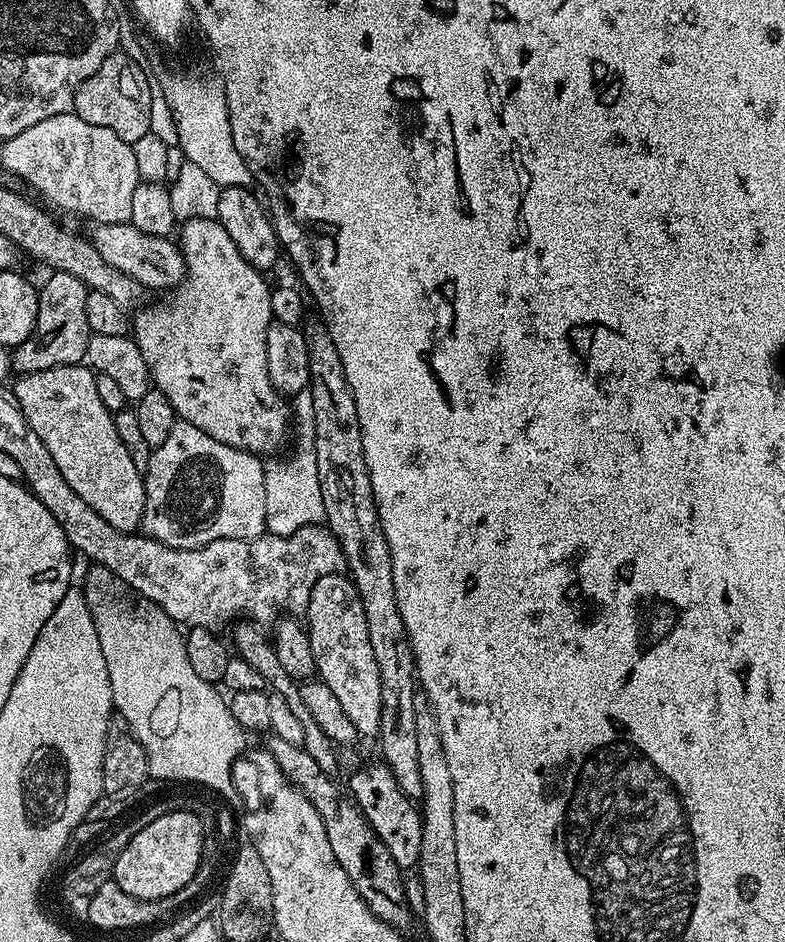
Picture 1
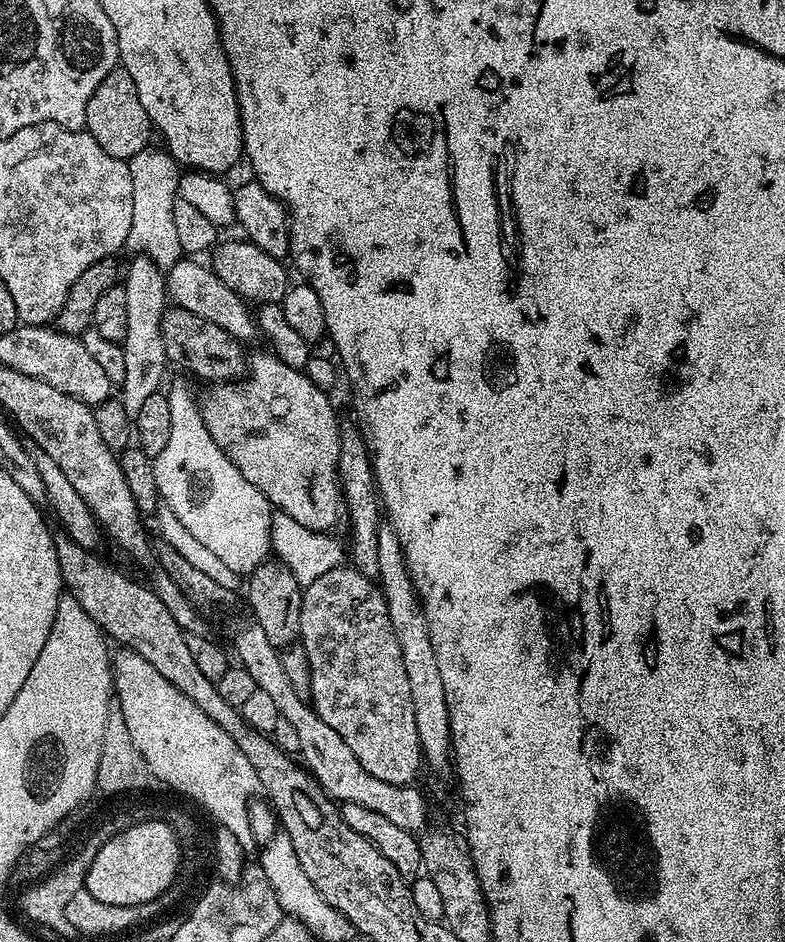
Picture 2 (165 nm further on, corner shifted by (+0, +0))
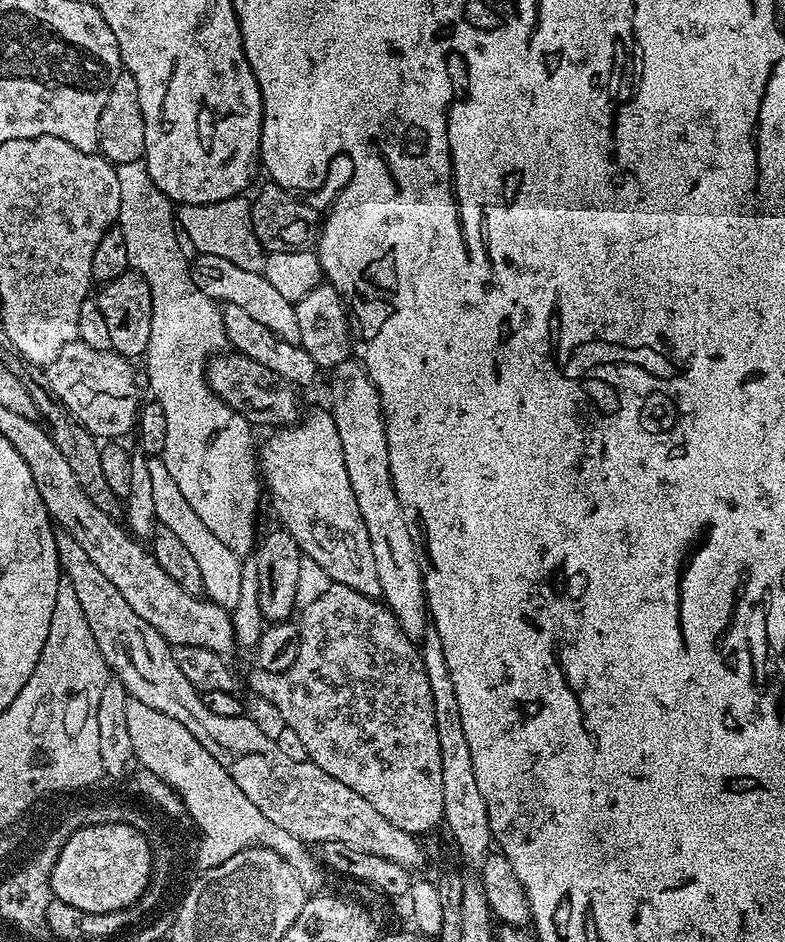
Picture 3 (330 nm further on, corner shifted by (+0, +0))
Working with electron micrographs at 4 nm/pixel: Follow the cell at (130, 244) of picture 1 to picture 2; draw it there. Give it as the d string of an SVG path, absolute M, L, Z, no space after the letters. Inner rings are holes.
M182 258L167 269L166 291L169 301L175 307L190 310L190 314L198 314L198 318L206 318L206 322L214 322L214 326L222 326L226 334L241 342L249 342L258 336L258 320L249 301L230 290L230 286L226 286L226 282L222 282L222 278L218 278L218 274L207 263L199 262L196 258Z

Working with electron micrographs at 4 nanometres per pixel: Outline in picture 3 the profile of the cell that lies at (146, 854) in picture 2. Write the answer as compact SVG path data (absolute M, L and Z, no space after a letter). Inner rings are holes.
M91 824L80 828L62 846L50 886L55 899L83 912L117 912L136 903L152 876L152 847L147 836L126 824Z

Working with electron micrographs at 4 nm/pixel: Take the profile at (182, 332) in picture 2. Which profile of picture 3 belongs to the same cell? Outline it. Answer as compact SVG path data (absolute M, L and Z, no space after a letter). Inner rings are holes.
M225 350L212 357L206 364L208 385L226 406L240 412L253 426L265 424L265 429L275 430L281 426L297 423L301 415L300 404L296 401L297 389L286 378L274 374L266 366L246 358L241 352ZM300 412L300 413L299 413ZM297 415L297 416L296 416Z

